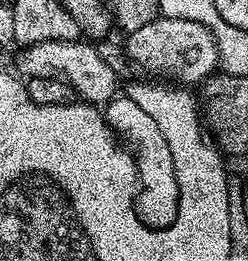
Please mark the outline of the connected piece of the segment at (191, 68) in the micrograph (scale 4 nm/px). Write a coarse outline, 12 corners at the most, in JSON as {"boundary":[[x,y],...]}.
{"boundary":[[157,17],[127,32],[148,71],[199,85],[218,45],[198,21]]}

